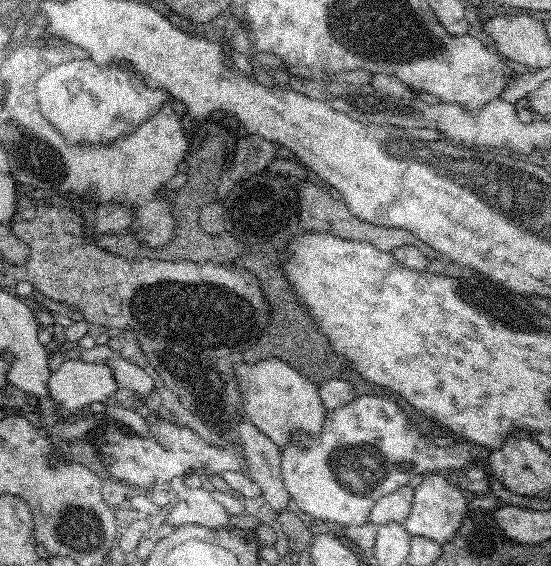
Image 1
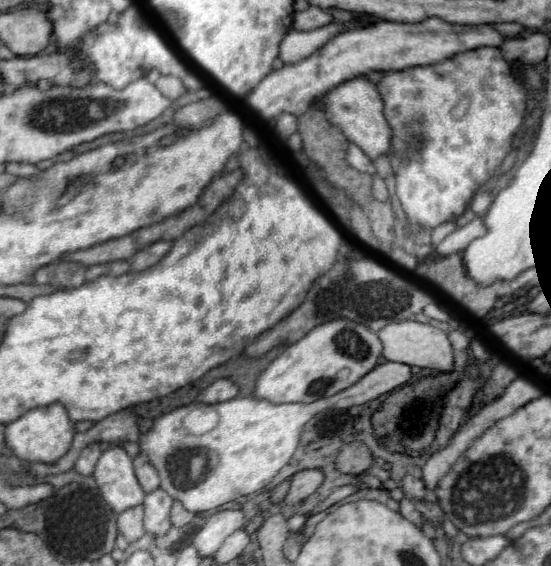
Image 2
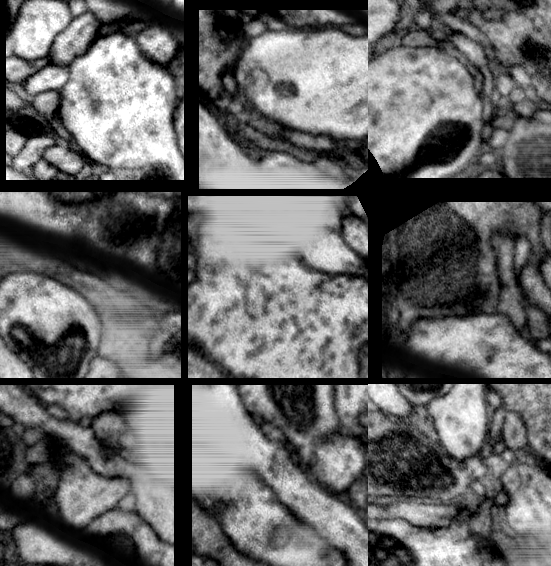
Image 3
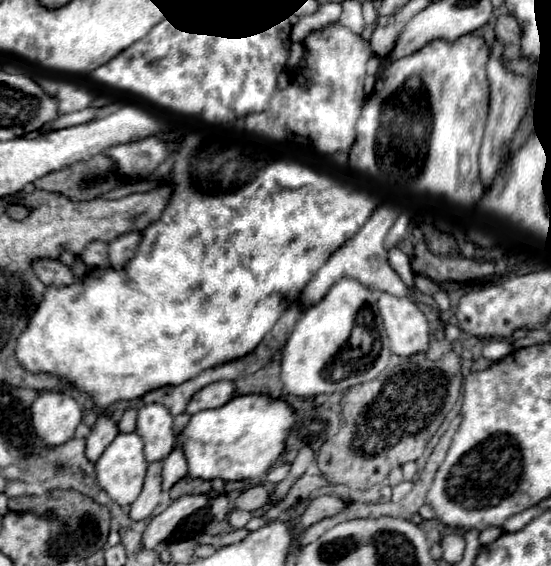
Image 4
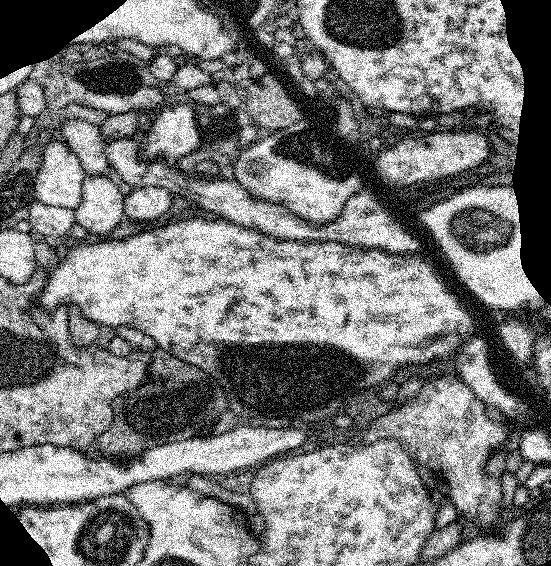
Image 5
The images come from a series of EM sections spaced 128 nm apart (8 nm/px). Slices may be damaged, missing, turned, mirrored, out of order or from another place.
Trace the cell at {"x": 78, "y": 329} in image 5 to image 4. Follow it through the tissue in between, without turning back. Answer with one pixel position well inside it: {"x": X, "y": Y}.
{"x": 52, "y": 272}

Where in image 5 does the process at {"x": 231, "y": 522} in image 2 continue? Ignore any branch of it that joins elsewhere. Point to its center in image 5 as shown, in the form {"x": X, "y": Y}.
{"x": 189, "y": 76}

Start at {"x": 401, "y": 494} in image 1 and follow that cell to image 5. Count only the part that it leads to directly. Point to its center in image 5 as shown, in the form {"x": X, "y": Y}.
{"x": 103, "y": 207}

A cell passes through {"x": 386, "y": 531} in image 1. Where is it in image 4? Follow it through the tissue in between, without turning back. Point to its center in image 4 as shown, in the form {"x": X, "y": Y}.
{"x": 175, "y": 468}

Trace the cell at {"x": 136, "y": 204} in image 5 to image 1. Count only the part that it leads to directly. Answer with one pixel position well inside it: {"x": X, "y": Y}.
{"x": 335, "y": 393}

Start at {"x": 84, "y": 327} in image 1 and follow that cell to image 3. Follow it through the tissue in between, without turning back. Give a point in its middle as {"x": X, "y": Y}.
{"x": 514, "y": 436}

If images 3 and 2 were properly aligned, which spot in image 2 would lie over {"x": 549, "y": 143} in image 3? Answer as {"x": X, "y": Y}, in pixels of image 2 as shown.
{"x": 466, "y": 476}

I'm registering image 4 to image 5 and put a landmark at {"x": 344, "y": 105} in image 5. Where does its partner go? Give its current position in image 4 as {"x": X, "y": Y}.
{"x": 444, "y": 392}

